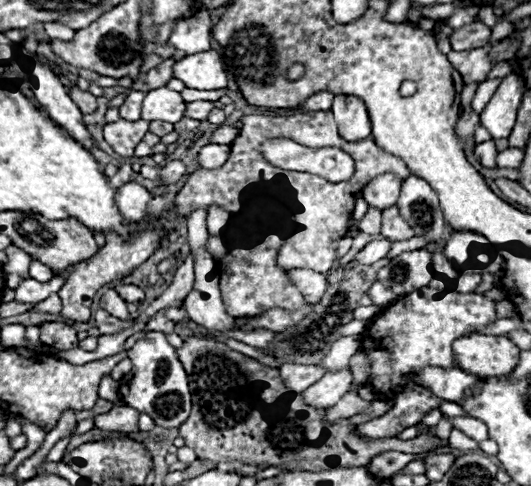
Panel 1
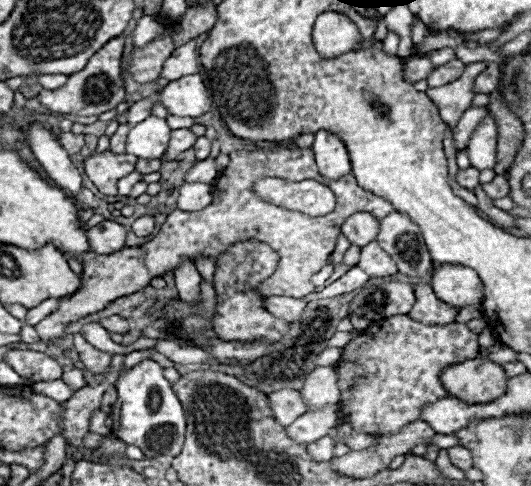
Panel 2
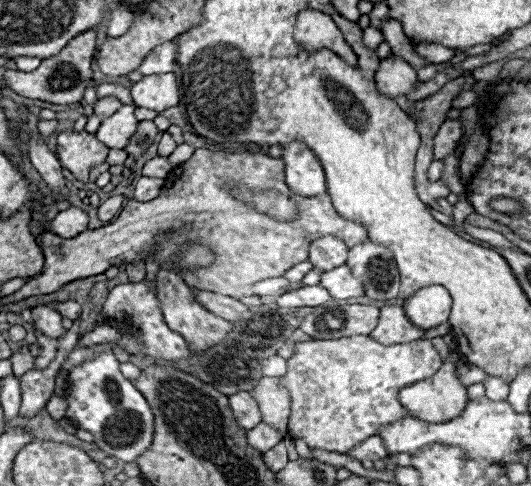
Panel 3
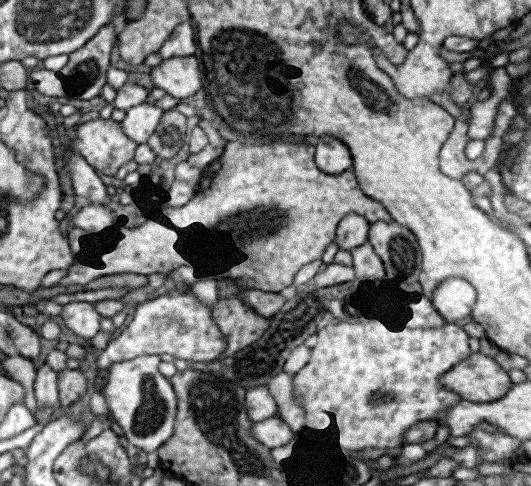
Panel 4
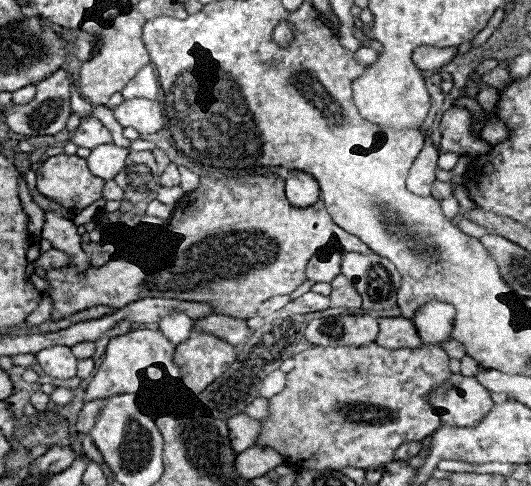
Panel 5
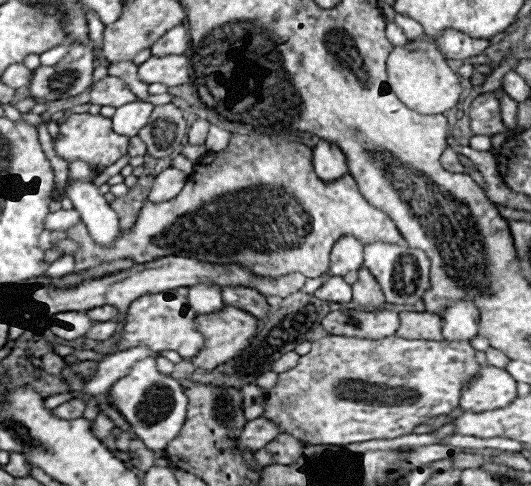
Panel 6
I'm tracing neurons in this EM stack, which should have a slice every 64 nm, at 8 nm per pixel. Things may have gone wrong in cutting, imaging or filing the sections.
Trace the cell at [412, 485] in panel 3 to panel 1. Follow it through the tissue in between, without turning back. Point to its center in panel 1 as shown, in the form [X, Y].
[476, 429]

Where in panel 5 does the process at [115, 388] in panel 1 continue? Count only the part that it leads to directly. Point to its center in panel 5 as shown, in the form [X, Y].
[93, 453]

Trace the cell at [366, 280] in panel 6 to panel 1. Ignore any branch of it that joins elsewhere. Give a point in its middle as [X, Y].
[394, 228]

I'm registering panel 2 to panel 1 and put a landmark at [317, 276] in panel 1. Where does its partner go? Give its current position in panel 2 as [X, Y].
[302, 300]

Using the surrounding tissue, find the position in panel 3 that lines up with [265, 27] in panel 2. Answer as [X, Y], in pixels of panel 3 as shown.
[248, 24]

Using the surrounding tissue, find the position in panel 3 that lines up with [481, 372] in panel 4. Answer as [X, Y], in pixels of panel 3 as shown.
[444, 392]

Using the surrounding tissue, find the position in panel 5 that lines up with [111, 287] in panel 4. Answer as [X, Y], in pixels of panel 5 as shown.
[86, 325]

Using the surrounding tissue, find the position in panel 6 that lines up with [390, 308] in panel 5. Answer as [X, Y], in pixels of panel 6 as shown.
[414, 299]

